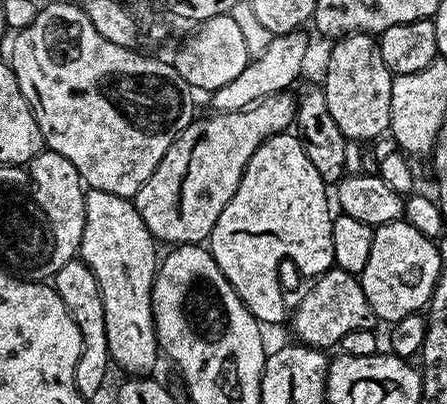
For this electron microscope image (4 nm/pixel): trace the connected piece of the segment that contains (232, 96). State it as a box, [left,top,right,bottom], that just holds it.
[210,31,308,112]

